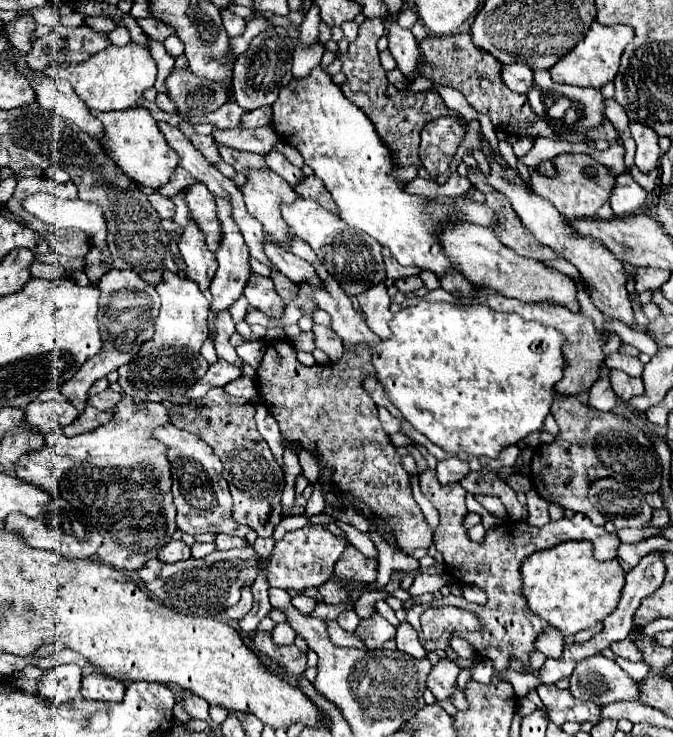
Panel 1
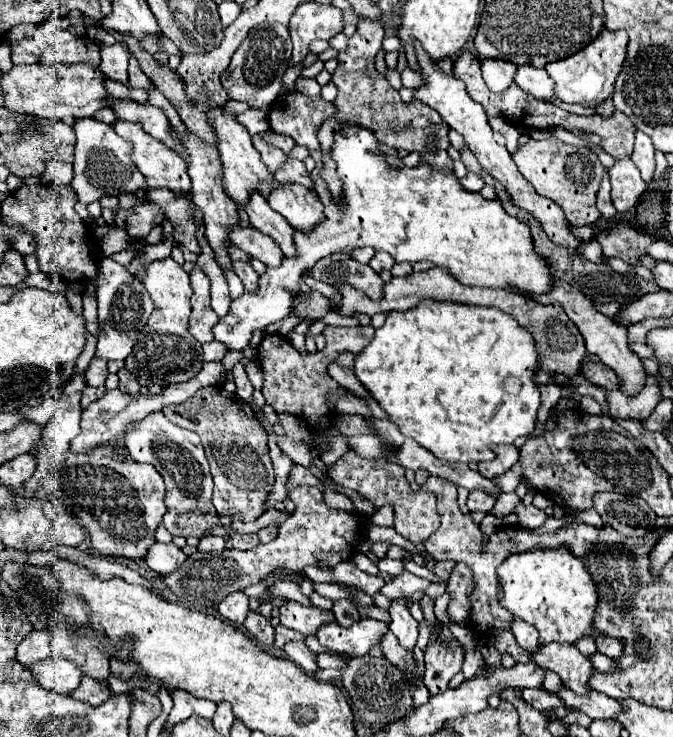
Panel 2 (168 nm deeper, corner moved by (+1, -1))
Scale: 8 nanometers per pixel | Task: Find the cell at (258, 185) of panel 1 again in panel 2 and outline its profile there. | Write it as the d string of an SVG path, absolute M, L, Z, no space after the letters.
M222 108L212 110L206 114L208 122L212 124L212 128L218 134L218 150L224 162L224 186L228 190L228 196L240 204L246 206L250 200L252 192L260 192L260 184L268 182L272 186L272 190L278 186L278 180L274 178L274 174L268 170L268 166L262 162L262 158L258 156L258 150L252 144L252 138L248 134L248 130L236 122L236 118L228 112L224 112Z

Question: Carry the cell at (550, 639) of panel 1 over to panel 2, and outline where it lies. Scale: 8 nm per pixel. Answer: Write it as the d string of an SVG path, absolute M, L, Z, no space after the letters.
M516 620L516 624L512 626L512 634L516 636L518 644L528 652L538 652L542 648L542 644L538 640L538 630L532 628L532 624Z

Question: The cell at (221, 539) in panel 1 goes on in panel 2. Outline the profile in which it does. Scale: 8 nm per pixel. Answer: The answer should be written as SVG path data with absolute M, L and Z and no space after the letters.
M210 535L201 538L197 548L201 553L222 552L225 545L226 541L224 538Z

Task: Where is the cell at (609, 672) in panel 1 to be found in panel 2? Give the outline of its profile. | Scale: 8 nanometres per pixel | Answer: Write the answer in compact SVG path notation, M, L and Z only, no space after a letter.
M548 644L542 646L542 650L532 654L532 662L556 672L566 688L570 688L574 694L584 696L586 692L592 692L590 678L594 676L596 668L592 662L576 648L576 644Z

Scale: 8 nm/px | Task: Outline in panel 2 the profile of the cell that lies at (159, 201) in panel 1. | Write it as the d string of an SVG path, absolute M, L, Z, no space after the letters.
M152 202L140 204L140 206L136 206L136 208L132 210L132 214L126 218L126 232L128 232L130 236L146 238L148 232L150 232L154 226L162 224L164 220L166 220L166 216L164 216L164 212L162 212L156 204L152 204Z

